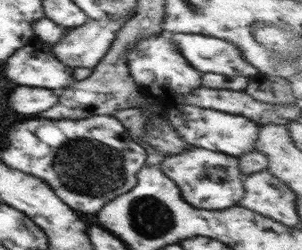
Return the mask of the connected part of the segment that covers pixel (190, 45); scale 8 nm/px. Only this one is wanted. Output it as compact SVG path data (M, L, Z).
M169 34L169 39L178 46L178 51L188 63L201 70L213 74L227 76L255 76L259 74L253 66L239 54L240 50L229 40L202 34Z

